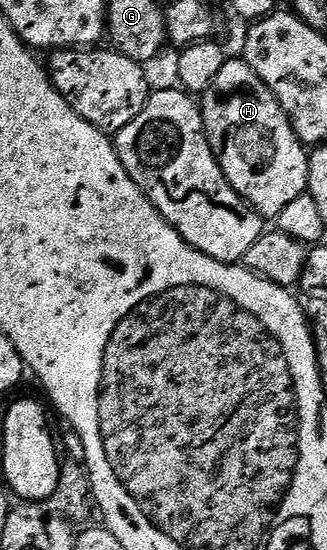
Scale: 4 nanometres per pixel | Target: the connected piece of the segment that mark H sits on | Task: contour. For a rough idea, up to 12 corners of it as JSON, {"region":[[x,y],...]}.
{"region":[[232,57],[201,96],[221,172],[274,220],[308,193],[287,113]]}

